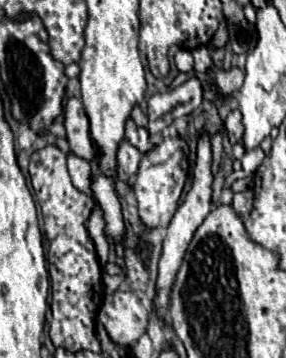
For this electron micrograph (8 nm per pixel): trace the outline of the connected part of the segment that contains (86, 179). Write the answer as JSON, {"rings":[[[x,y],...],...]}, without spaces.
{"rings":[[[69,154],[67,156],[67,166],[69,166],[69,176],[71,176],[73,186],[83,194],[93,196],[93,190],[91,190],[91,182],[93,182],[91,164],[85,162],[83,158],[77,158],[75,154]]]}

